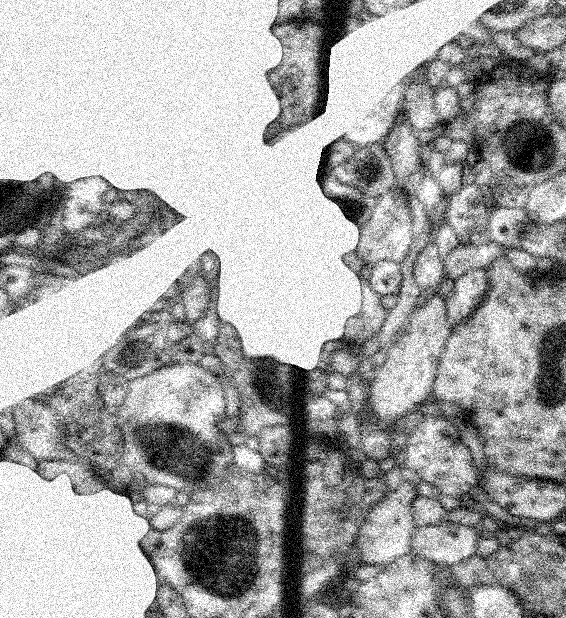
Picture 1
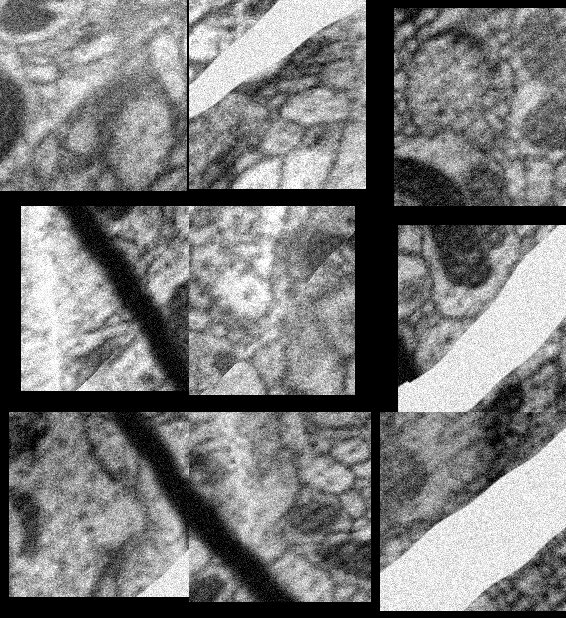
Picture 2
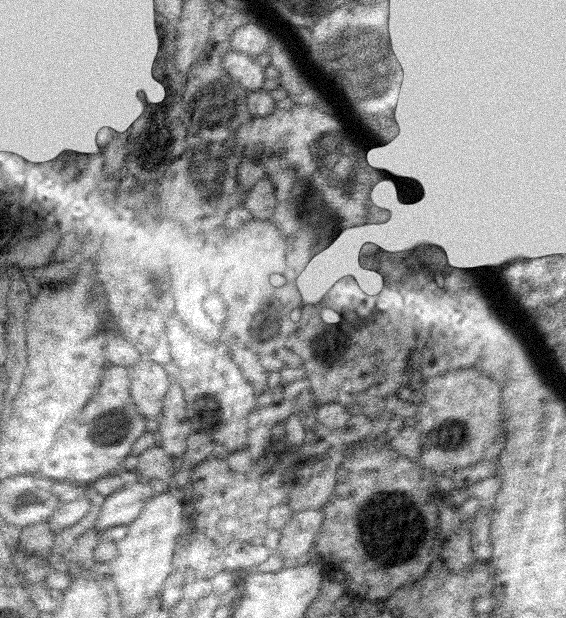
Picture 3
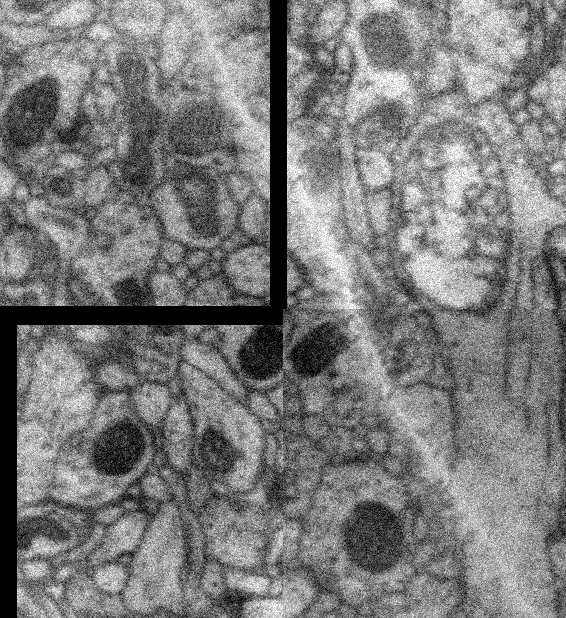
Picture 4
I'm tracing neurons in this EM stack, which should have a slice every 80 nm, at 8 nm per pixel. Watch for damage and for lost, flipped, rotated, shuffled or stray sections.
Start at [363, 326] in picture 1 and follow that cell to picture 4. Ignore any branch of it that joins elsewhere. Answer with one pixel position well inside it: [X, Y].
[251, 270]

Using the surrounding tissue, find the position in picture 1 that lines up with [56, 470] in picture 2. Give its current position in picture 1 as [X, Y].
[514, 317]

